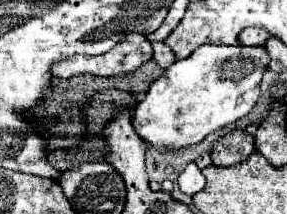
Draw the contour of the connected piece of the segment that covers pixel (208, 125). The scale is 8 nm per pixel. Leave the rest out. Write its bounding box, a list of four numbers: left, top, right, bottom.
[133,46,269,152]

